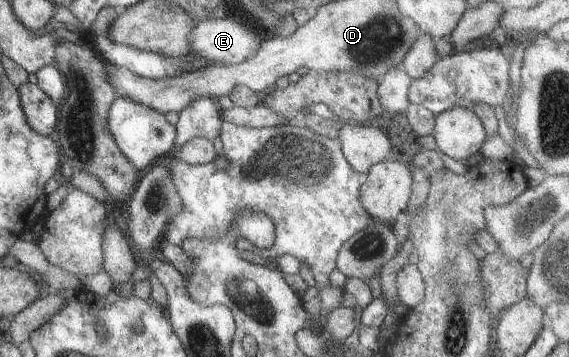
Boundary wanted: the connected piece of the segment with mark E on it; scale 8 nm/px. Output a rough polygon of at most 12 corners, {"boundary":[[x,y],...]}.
{"boundary":[[235,18],[195,22],[189,58],[236,65],[259,36]]}

